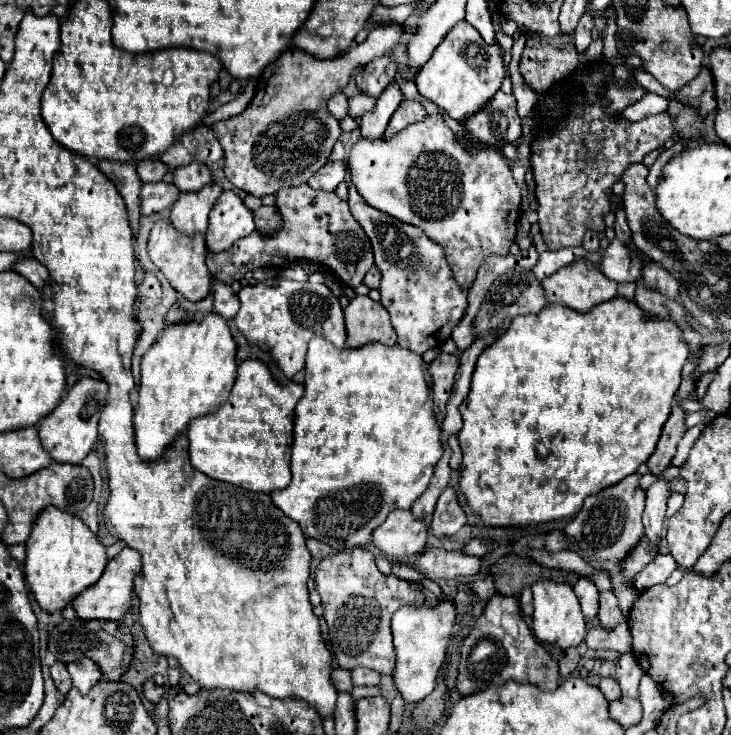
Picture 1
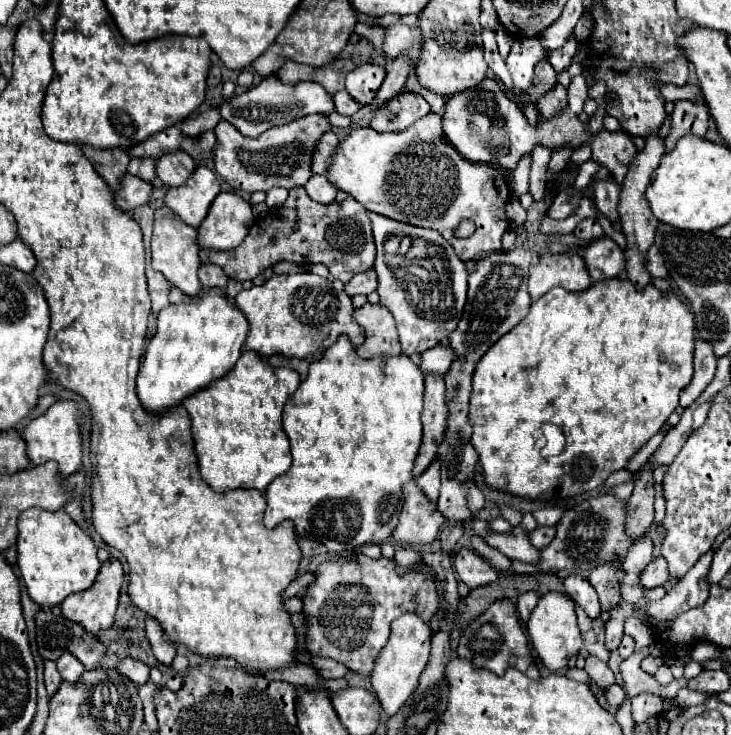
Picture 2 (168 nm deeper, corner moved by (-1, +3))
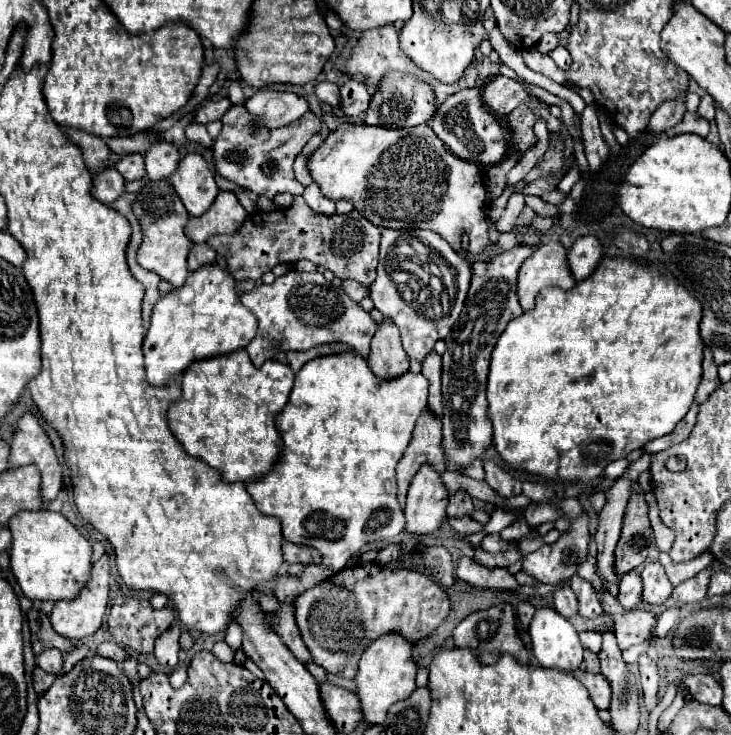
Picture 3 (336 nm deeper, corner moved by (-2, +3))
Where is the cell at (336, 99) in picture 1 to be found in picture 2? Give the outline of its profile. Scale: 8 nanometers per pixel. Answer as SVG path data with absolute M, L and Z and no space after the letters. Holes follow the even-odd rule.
M268 77L260 85L248 89L246 93L220 103L218 111L222 119L230 121L244 137L260 137L266 129L274 125L286 125L304 115L312 115L312 113L330 115L334 111L334 101L318 83L302 81L302 83L286 85L274 77Z

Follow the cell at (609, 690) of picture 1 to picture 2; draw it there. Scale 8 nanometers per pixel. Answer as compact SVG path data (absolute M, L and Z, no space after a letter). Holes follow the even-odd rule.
M588 655L588 657L586 657L584 671L586 671L586 673L590 675L590 679L592 679L594 683L598 683L602 689L606 689L608 685L614 683L614 673L610 671L610 667L608 667L604 661L600 661L598 657L594 657L594 655Z

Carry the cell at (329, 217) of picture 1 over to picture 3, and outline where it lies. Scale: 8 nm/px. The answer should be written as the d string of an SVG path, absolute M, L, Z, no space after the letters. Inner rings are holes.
M299 195L293 199L289 209L277 209L273 213L255 211L237 233L209 237L207 245L227 261L229 271L237 281L257 281L279 263L297 263L307 259L333 271L339 279L355 279L363 285L371 285L375 281L379 239L379 227L355 209L347 215L321 215L309 209Z

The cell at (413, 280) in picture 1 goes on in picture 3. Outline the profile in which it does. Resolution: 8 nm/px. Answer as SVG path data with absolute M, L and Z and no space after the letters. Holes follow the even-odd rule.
M381 229L377 279L371 285L369 297L373 299L375 309L379 309L399 327L403 349L411 359L423 361L425 355L433 351L435 341L447 337L463 309L469 281L471 265L437 233L423 229ZM411 239L417 239L427 247L427 259L411 259L407 255L395 253L399 245L409 245Z

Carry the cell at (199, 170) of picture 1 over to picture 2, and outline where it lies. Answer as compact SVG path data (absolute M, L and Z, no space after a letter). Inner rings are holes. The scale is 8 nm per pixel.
M176 149L174 153L166 153L156 159L156 175L168 187L182 185L194 169L196 169L196 163L182 149Z

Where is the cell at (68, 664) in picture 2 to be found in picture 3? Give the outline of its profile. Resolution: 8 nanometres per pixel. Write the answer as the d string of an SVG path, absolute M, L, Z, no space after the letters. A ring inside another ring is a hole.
M47 649L45 653L41 653L37 657L37 665L41 669L45 669L47 673L61 675L63 673L63 667L65 667L65 655L59 649Z

